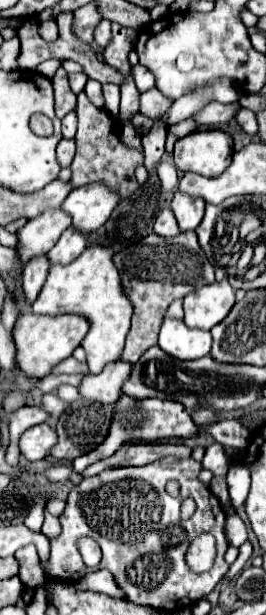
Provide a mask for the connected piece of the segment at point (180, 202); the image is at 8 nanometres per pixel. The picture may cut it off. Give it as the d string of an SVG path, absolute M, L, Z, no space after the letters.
M175 192L171 200L171 210L175 214L175 220L179 224L181 232L195 230L203 218L205 202L201 198L187 198L187 194Z

